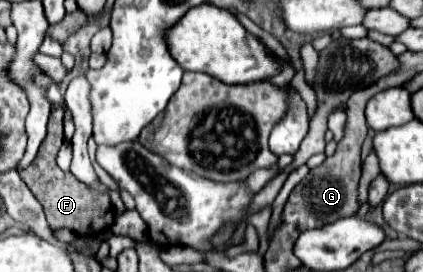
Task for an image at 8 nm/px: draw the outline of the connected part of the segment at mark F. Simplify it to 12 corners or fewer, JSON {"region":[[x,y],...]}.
{"region":[[62,109],[20,177],[42,203],[50,229],[106,233],[110,197],[66,179],[56,165]]}

